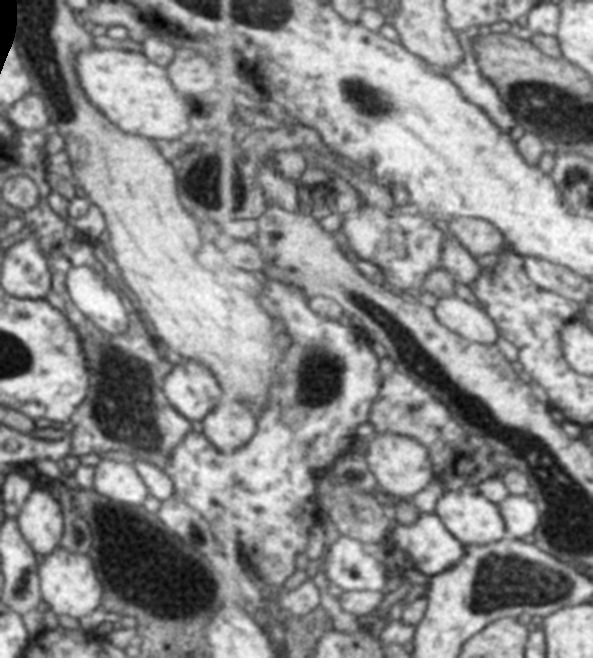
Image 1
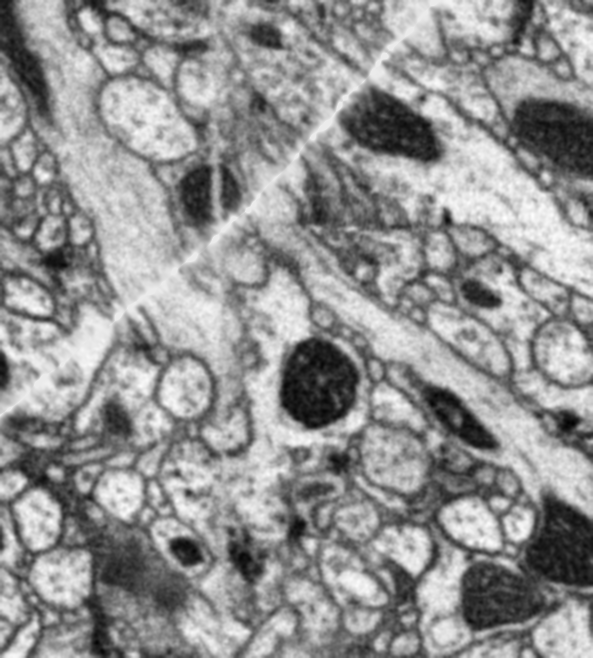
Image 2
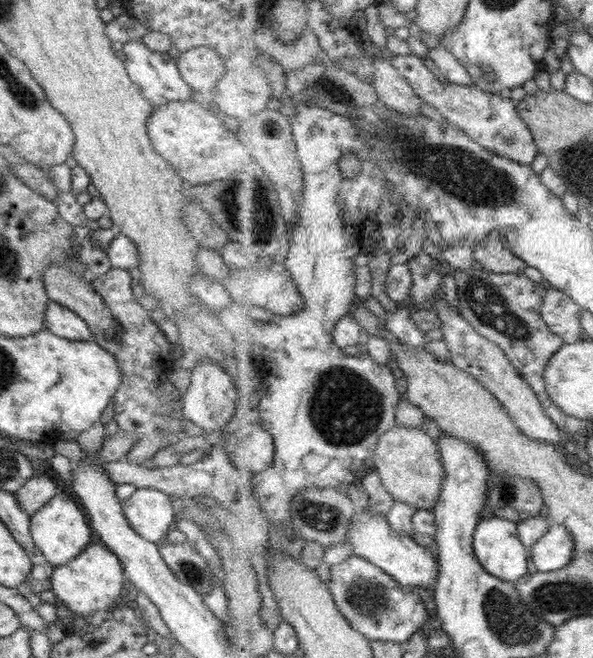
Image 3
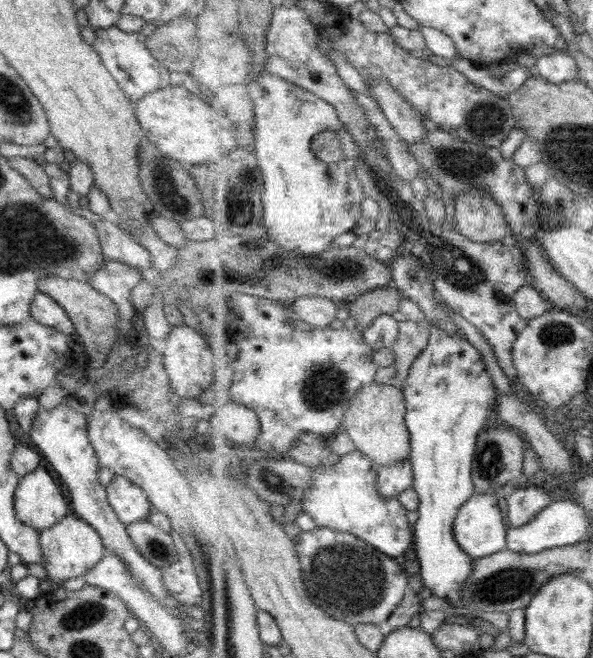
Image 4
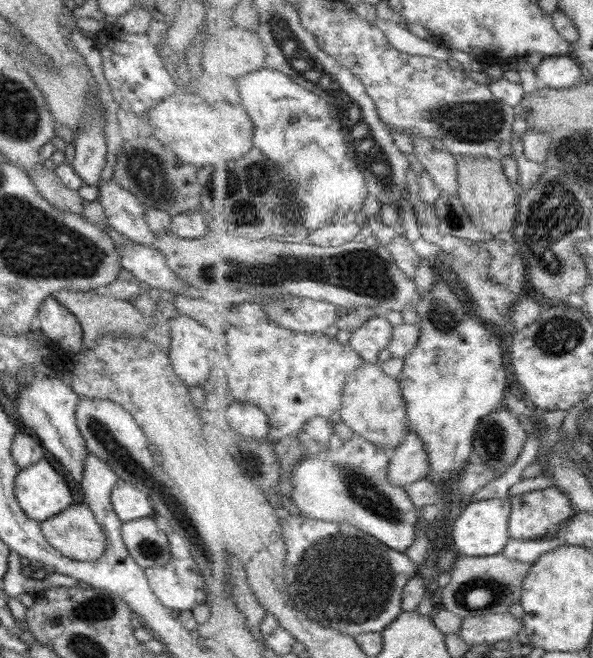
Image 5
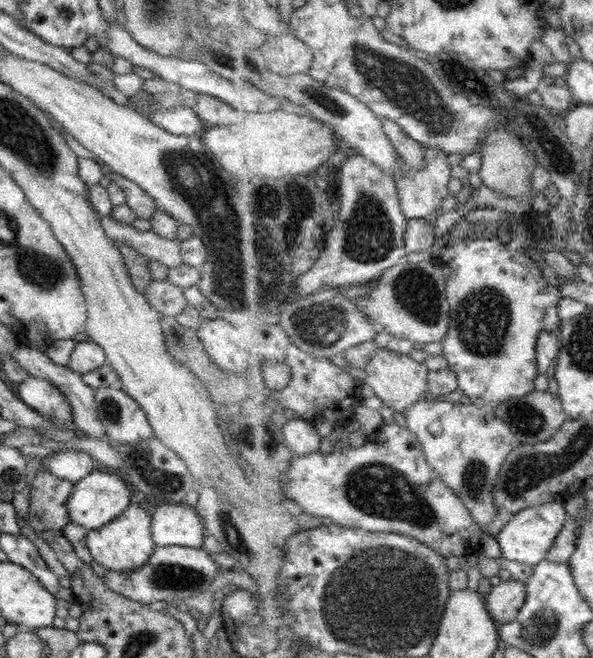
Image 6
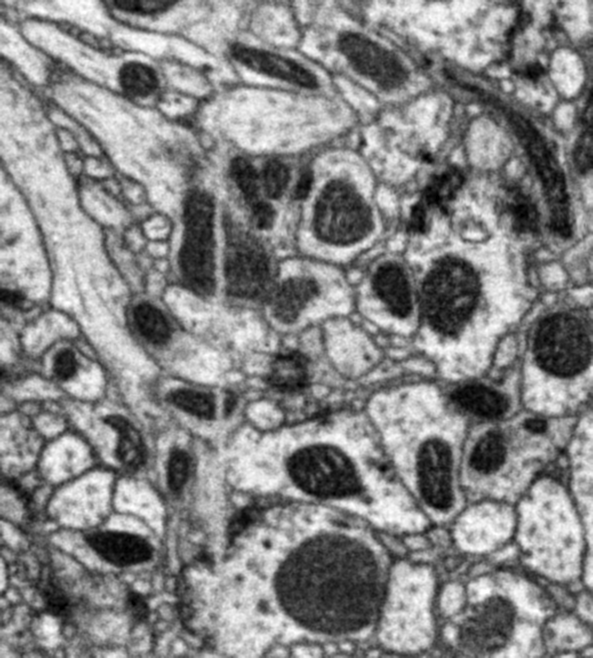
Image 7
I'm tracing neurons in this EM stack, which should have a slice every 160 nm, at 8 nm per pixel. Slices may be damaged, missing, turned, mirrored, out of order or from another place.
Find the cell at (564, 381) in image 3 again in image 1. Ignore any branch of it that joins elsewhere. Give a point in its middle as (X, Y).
(584, 348)

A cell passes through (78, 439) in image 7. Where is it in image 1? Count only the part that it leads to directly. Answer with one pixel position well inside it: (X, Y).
(40, 521)

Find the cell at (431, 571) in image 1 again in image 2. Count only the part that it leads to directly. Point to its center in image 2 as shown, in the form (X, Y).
(411, 546)

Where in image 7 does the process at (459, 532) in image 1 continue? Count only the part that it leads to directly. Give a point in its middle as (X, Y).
(484, 527)

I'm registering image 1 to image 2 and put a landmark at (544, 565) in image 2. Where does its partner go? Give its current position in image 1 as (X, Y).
(552, 551)

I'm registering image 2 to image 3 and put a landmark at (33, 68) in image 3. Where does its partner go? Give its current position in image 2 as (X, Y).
(1, 53)

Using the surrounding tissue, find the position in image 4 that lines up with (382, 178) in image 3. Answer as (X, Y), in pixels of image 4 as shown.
(354, 156)

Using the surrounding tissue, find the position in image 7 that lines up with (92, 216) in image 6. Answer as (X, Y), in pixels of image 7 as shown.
(65, 185)

